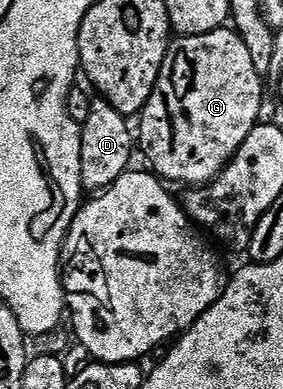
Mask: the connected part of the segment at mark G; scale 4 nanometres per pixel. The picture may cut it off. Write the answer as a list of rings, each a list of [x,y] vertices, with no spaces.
[[[220,26],[210,33],[173,38],[168,44],[168,52],[148,104],[138,116],[138,147],[152,162],[151,170],[169,184],[203,185],[212,182],[232,160],[242,141],[246,141],[246,137],[261,122],[264,87],[260,83],[263,83],[262,77],[254,69],[250,49],[246,49],[242,37],[235,30]]]

